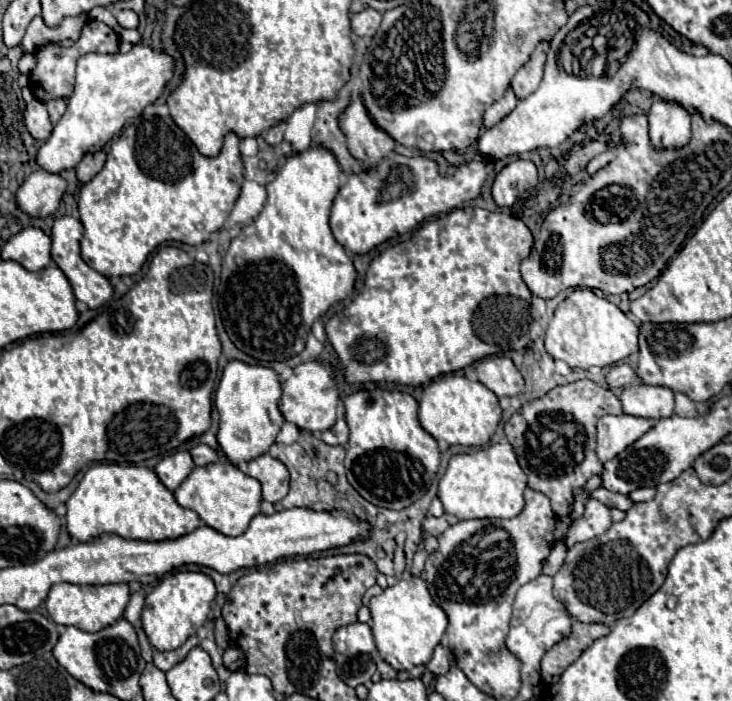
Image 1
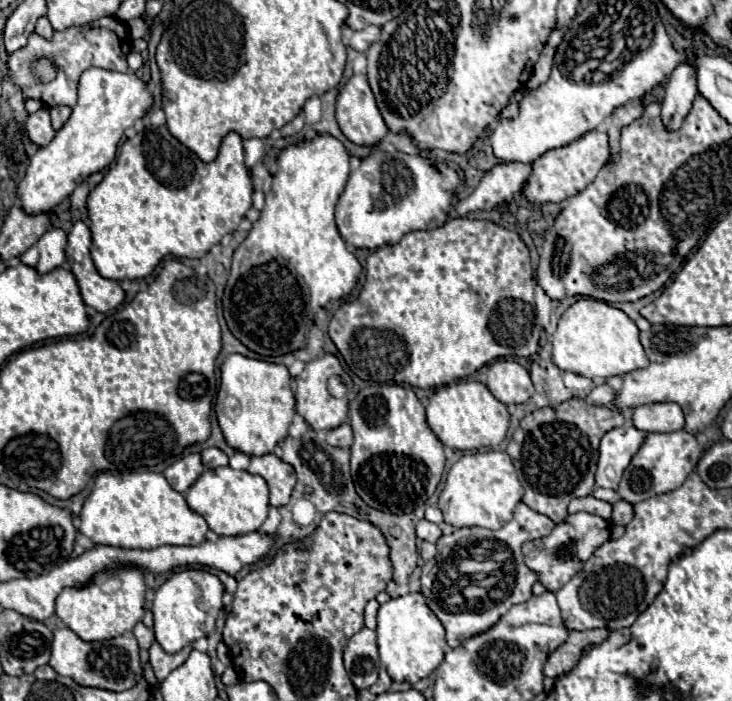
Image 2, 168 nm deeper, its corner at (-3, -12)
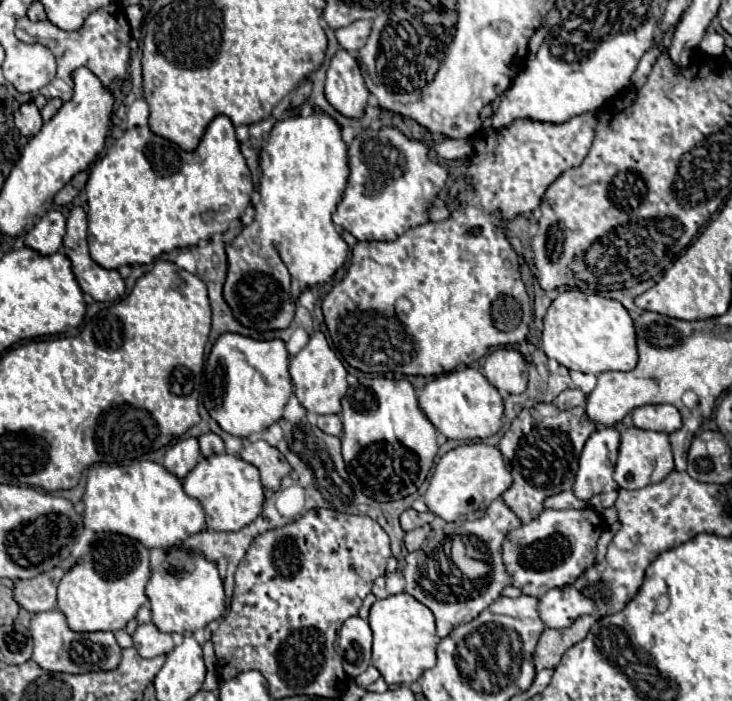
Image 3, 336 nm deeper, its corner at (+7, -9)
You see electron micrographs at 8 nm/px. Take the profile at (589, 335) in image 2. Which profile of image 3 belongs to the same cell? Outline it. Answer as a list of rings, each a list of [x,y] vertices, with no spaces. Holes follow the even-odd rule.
[[[571,289],[553,299],[543,323],[545,355],[571,371],[599,375],[603,371],[631,371],[637,365],[633,319],[619,301]]]

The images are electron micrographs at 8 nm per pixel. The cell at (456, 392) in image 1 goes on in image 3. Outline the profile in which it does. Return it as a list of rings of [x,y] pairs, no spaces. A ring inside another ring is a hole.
[[[465,367],[461,371],[451,371],[431,379],[419,393],[419,405],[429,421],[447,439],[487,439],[501,429],[503,397],[483,377],[483,373],[473,367]]]

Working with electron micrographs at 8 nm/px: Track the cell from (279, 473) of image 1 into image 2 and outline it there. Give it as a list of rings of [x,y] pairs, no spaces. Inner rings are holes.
[[[263,454],[251,458],[251,464],[247,468],[251,474],[259,474],[267,486],[269,486],[269,504],[279,508],[289,504],[291,492],[295,488],[295,470],[279,460],[275,454]]]

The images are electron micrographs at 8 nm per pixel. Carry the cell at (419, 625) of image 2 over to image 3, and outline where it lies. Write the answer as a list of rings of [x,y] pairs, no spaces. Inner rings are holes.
[[[407,593],[377,599],[369,613],[369,627],[373,631],[373,665],[379,669],[387,685],[411,685],[423,675],[423,671],[435,665],[435,647],[439,643],[435,617],[425,605]]]

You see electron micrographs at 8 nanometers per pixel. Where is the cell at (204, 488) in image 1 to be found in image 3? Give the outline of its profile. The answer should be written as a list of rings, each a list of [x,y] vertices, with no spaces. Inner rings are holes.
[[[219,453],[201,459],[193,471],[183,479],[185,493],[197,497],[205,509],[207,529],[213,531],[239,531],[257,519],[263,509],[263,485],[259,479],[259,469],[237,455]]]

